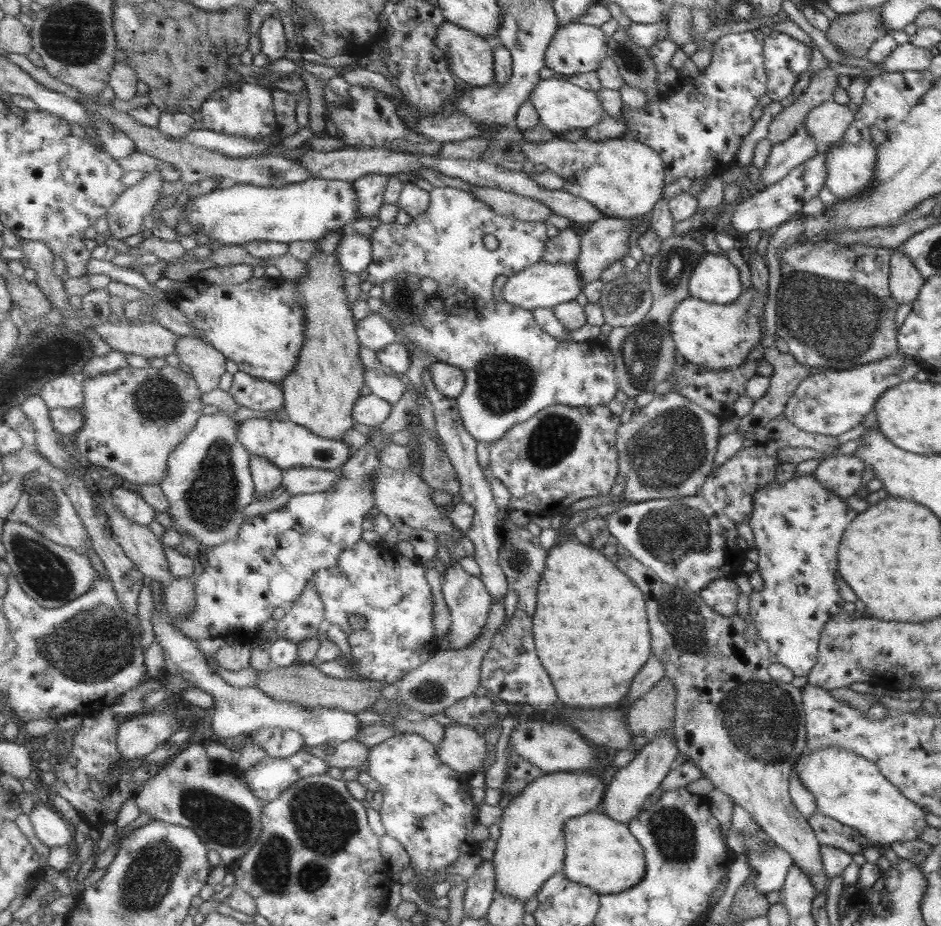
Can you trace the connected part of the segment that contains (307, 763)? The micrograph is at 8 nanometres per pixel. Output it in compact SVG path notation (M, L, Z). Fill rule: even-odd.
M302 750L288 758L265 758L243 772L243 778L246 783L250 782L258 798L269 803L303 778L326 774L330 767L326 759Z

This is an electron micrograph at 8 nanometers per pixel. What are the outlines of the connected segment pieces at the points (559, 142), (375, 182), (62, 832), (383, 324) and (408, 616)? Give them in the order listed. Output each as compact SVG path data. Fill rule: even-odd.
M631 135L601 141L590 138L574 141L557 136L542 144L524 140L524 153L530 165L544 164L554 169L566 180L565 191L596 203L610 217L634 219L652 213L667 185L665 159L654 147Z
M378 172L368 174L354 182L360 199L362 218L378 217L385 205L385 193L388 188L388 174Z
M37 803L30 814L36 835L49 847L68 846L74 843L74 827L56 809L47 803Z
M379 312L358 321L358 334L363 346L378 352L399 341L396 329Z
M366 540L358 542L352 549L342 553L341 561L334 568L318 571L314 583L320 591L326 606L326 618L331 624L338 625L349 636L352 656L359 668L353 670L345 653L340 653L338 662L346 665L351 671L363 676L366 680L397 683L410 672L420 668L438 651L438 641L434 627L434 594L432 586L426 578L426 568L418 558L404 556L398 550L382 546L374 546ZM354 614L366 616L366 627L354 630L350 618Z

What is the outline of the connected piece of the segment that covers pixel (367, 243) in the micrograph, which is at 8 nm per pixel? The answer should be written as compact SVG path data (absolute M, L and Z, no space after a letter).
M350 229L342 238L342 246L338 250L342 266L357 275L368 270L368 266L374 260L374 247L371 238L360 234L360 232Z

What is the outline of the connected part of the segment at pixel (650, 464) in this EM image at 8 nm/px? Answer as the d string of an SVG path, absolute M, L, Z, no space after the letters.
M670 391L666 394L656 395L656 398L647 407L644 407L639 414L635 414L631 421L623 424L618 432L618 451L621 452L620 476L624 476L624 478L626 478L624 493L626 494L627 502L640 503L644 501L666 500L666 498L689 497L698 493L698 490L702 488L702 485L705 484L706 480L708 480L710 474L713 473L712 468L715 468L714 454L716 454L716 444L718 444L720 438L720 422L718 422L716 415L709 414L708 411L697 406L697 404L692 404L692 402L690 402L690 400L680 392Z

